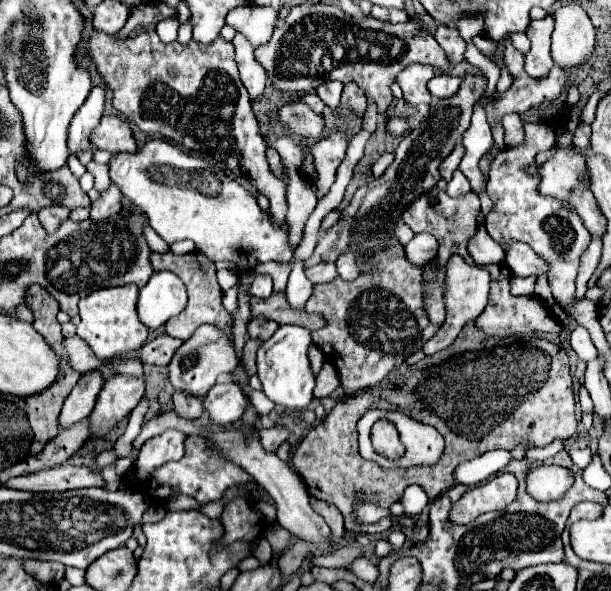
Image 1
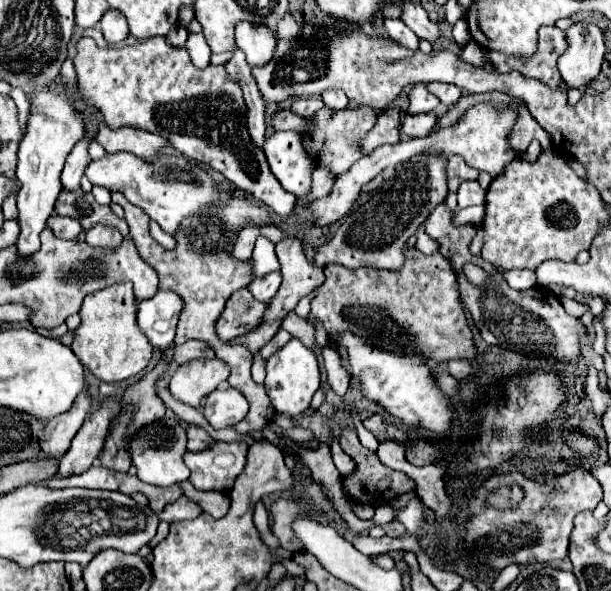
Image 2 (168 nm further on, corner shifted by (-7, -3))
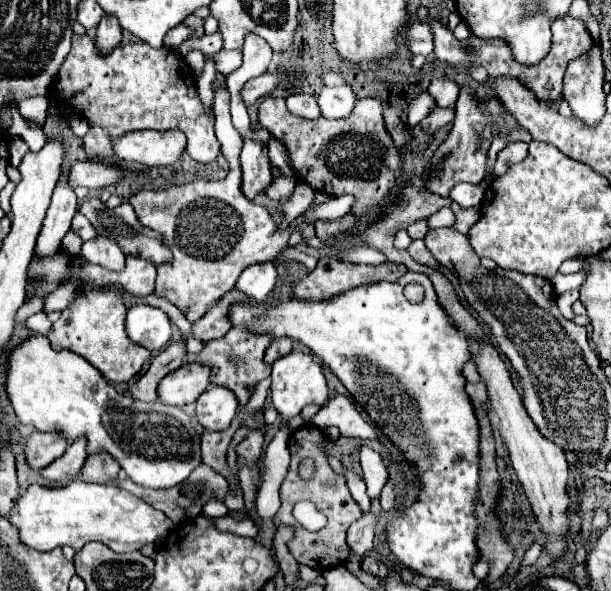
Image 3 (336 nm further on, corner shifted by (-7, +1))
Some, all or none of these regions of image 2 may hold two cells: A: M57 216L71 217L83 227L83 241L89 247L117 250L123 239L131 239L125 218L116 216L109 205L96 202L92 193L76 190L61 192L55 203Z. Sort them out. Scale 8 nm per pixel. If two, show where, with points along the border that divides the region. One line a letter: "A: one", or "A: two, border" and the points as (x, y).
A: two, border (84, 232), (99, 223), (115, 229), (123, 238)

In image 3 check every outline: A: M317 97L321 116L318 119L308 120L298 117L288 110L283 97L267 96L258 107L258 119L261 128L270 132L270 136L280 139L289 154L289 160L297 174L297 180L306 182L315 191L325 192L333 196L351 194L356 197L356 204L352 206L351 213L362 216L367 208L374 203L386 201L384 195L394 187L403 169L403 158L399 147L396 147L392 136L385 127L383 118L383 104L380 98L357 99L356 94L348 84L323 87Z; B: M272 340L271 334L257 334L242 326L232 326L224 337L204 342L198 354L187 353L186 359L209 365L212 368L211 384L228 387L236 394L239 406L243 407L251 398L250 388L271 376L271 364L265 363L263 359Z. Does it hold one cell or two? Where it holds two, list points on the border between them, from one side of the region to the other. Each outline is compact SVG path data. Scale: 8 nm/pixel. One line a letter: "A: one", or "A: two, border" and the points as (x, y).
A: two, border (357, 99), (349, 113), (342, 118), (331, 119), (323, 115), (321, 116)
B: one

